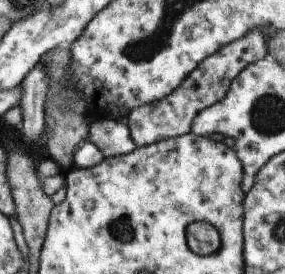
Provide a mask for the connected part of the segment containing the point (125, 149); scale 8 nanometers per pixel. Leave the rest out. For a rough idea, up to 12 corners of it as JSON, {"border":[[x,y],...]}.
{"border":[[99,117],[88,140],[105,158],[133,152],[129,127],[117,118]]}

